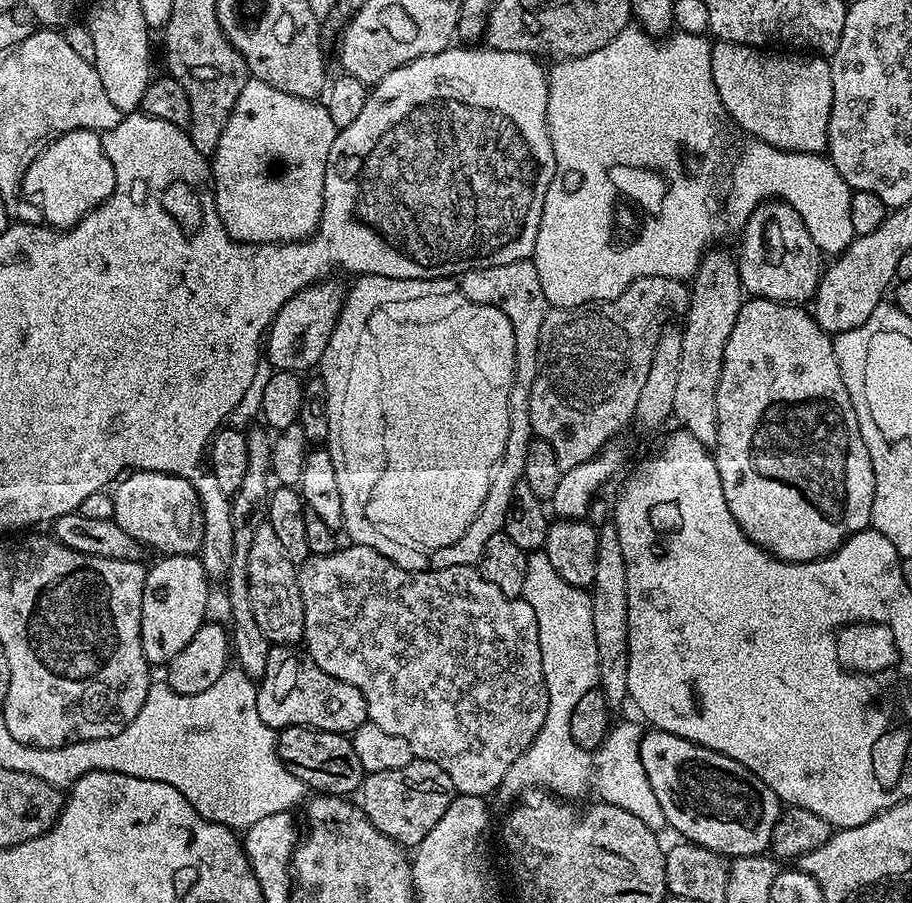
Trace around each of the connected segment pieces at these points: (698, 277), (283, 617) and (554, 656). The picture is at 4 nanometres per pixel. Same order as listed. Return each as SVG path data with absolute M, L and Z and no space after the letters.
M713 247L705 251L691 277L692 293L688 296L688 317L682 323L682 358L678 362L678 382L674 386L675 423L694 434L705 448L715 449L718 442L718 382L726 354L726 342L746 293L740 285L737 261L728 252Z
M266 522L254 530L254 542L250 542L248 586L250 610L254 610L254 619L264 637L276 646L299 645L304 638L304 607L298 568L286 558L278 537L274 535L274 526Z
M541 550L528 553L522 598L538 618L538 646L542 650L548 709L546 722L542 722L542 730L538 730L532 745L518 758L518 762L514 762L514 766L510 766L510 770L506 770L498 796L515 801L533 790L550 790L546 788L553 788L560 798L576 796L587 782L588 771L592 768L592 760L588 757L591 755L570 738L570 714L574 705L582 699L582 694L598 684L598 642L594 638L594 618L590 614L592 597L585 589L570 586Z

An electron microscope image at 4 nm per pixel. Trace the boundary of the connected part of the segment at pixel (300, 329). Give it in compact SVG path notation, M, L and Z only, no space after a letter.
M325 278L310 285L309 288L302 289L298 294L294 294L294 298L287 300L278 310L266 333L266 360L273 364L271 367L282 372L297 374L304 374L307 368L315 369L330 342L330 334L334 334L334 326L338 322L340 311L344 308L345 295L346 288L343 288L336 278Z

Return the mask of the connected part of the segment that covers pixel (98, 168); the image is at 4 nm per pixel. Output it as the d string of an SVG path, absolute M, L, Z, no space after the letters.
M92 131L61 133L45 147L26 170L23 199L29 200L41 212L43 223L57 230L74 225L114 190L116 168L104 153L101 135Z

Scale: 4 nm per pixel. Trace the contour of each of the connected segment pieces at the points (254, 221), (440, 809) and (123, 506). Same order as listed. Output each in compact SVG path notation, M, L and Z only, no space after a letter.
M255 78L245 80L242 90L236 99L234 110L222 130L222 138L218 138L218 146L212 151L210 167L212 169L212 190L216 194L216 209L218 218L226 230L226 234L237 244L283 244L297 239L298 234L304 228L304 224L319 225L320 215L324 209L324 198L326 195L326 166L330 146L334 146L334 138L338 129L334 126L333 119L327 112L323 103L316 100L303 100L294 94L282 94L282 90L274 90L266 82Z
M413 758L398 770L367 773L358 789L358 804L364 809L364 817L382 834L401 846L415 846L430 834L430 830L434 830L434 826L438 826L438 818L446 814L446 806L450 806L455 795L454 782L450 782L450 774L446 774L442 766Z
M135 470L126 482L112 493L113 516L118 526L130 534L141 546L149 544L160 554L194 556L204 537L204 510L200 496L186 478L171 476L169 472L142 472Z

